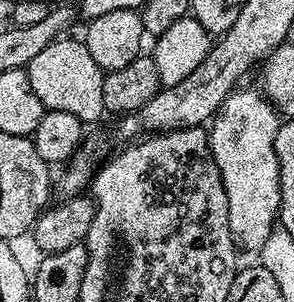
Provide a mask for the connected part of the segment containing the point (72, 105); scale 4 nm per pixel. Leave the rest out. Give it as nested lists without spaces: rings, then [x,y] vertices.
[[[61,37],[55,39],[42,53],[36,54],[34,61],[27,65],[30,86],[38,101],[42,101],[45,111],[57,111],[58,113],[71,113],[78,117],[86,125],[96,123],[106,115],[104,102],[102,101],[102,85],[105,72],[90,57],[90,49],[79,38],[68,39]]]

